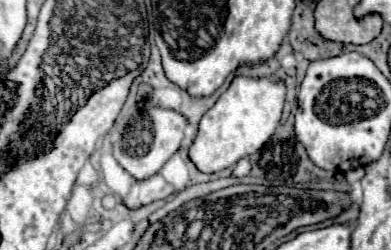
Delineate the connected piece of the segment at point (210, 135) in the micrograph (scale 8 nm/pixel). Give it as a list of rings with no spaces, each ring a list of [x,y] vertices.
[[[236,75],[230,87],[218,97],[218,101],[204,113],[198,135],[190,147],[190,159],[204,173],[216,173],[238,159],[252,155],[274,135],[280,121],[286,97],[286,85],[274,77],[244,77]]]

